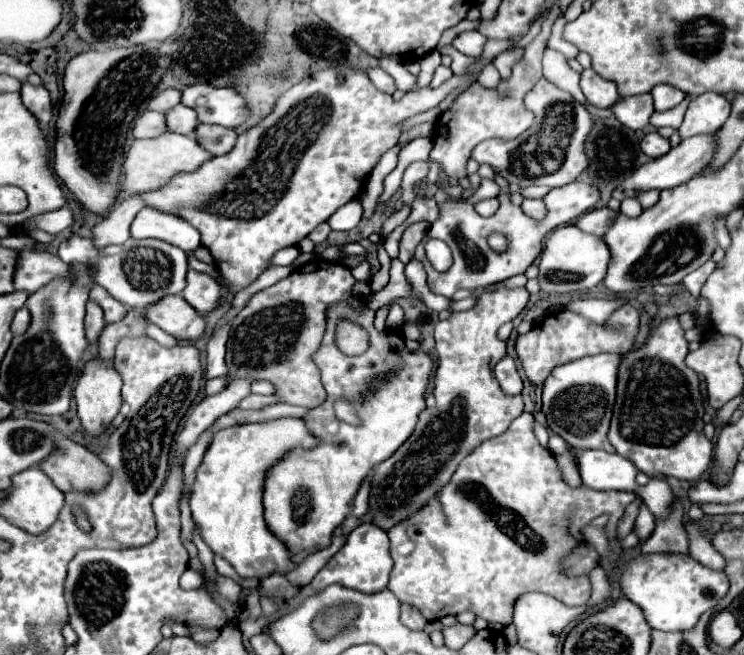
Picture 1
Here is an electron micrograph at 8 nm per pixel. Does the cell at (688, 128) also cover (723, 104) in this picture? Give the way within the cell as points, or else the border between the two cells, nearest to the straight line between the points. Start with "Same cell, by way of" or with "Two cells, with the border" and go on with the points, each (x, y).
Same cell, by way of (704, 115)

